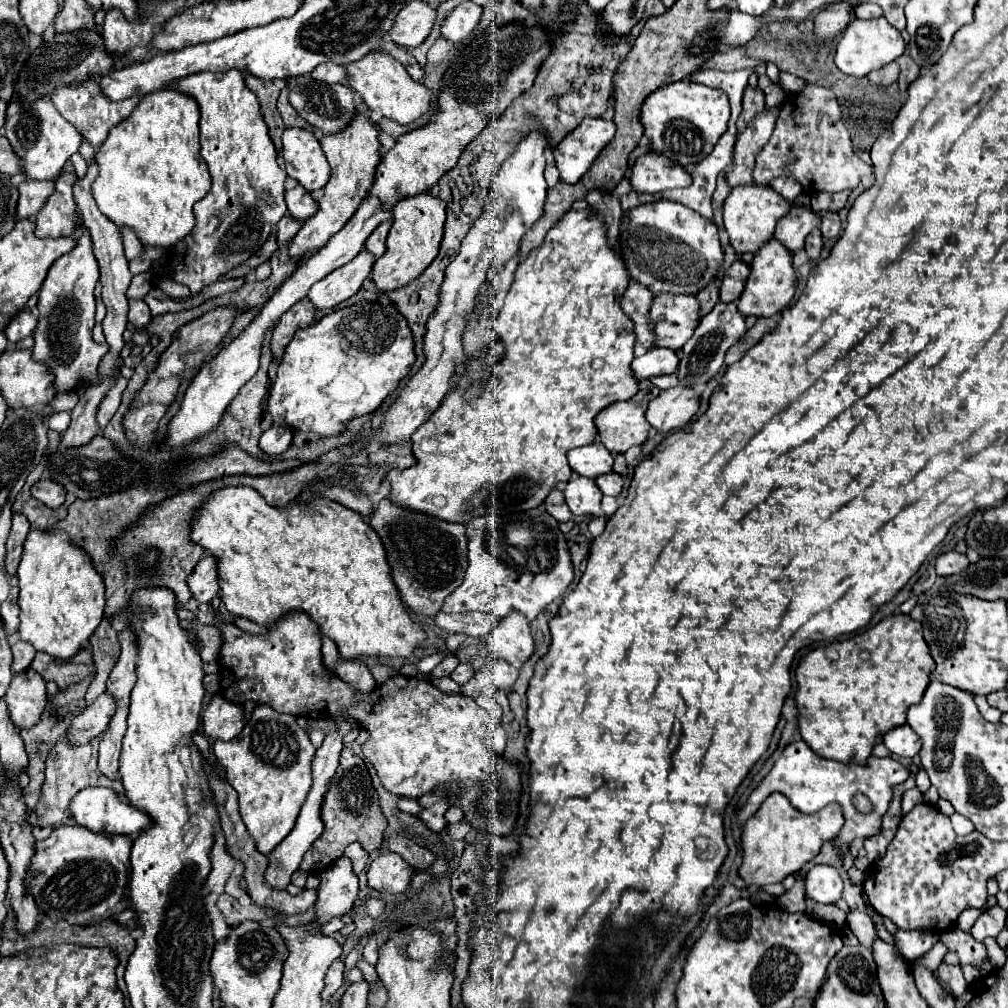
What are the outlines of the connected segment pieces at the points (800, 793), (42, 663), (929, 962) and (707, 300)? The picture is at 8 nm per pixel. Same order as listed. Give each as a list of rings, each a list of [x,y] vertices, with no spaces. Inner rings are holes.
[[[796,740],[796,742],[792,742],[784,748],[782,756],[774,762],[772,770],[764,776],[764,780],[748,796],[746,804],[742,806],[742,810],[738,814],[738,822],[744,824],[752,816],[752,812],[758,810],[760,804],[772,792],[784,794],[790,800],[790,804],[802,814],[814,814],[816,810],[822,810],[824,806],[836,802],[836,804],[842,806],[844,820],[846,820],[846,824],[838,832],[836,840],[842,842],[842,844],[850,844],[856,838],[870,838],[874,834],[880,834],[880,830],[882,830],[882,820],[880,818],[882,818],[882,814],[888,812],[888,806],[892,802],[892,794],[894,794],[894,786],[906,782],[908,776],[910,776],[908,768],[902,766],[900,762],[896,762],[894,758],[870,756],[866,766],[842,764],[842,762],[826,760],[826,758],[814,754],[802,740]],[[858,792],[866,794],[870,798],[870,802],[874,804],[874,810],[868,816],[860,814],[852,804],[852,796],[858,794]]]
[[[84,648],[70,660],[56,660],[44,652],[38,652],[30,664],[46,682],[56,682],[60,690],[66,690],[70,684],[82,682],[94,670],[92,650]]]
[[[936,942],[934,946],[932,946],[932,950],[924,956],[924,958],[920,958],[920,960],[916,960],[916,962],[920,962],[920,964],[924,964],[928,970],[936,970],[940,964],[942,964],[942,960],[944,960],[944,956],[946,956],[946,948],[944,948],[944,944],[942,942]]]
[[[718,276],[718,278],[714,278],[712,286],[704,288],[704,290],[696,296],[696,298],[698,298],[698,302],[700,302],[700,318],[702,318],[702,316],[706,316],[706,314],[714,308],[714,304],[718,302],[718,286],[720,286],[720,276]]]

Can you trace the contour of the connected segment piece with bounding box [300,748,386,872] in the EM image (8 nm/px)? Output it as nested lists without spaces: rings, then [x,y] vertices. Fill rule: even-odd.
[[[350,748],[342,750],[340,756],[340,766],[336,770],[336,776],[332,780],[332,786],[324,798],[322,804],[322,820],[324,820],[324,832],[322,836],[314,842],[310,852],[320,852],[326,860],[302,860],[300,868],[304,872],[324,872],[334,860],[338,860],[344,852],[344,848],[352,842],[360,842],[364,850],[374,852],[382,846],[384,842],[384,832],[386,832],[386,818],[380,810],[378,804],[378,794],[372,788],[370,774],[366,770],[366,764],[360,756],[356,756]]]

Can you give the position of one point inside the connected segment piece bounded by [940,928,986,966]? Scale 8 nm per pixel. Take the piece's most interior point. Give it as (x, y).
(971, 952)

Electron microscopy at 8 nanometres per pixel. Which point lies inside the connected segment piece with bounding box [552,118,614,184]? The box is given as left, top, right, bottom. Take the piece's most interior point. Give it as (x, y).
(573, 156)

